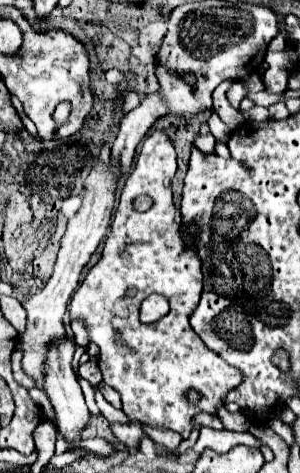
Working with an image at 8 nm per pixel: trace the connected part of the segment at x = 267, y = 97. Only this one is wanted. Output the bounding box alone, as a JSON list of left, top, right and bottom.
[247,91,282,108]

